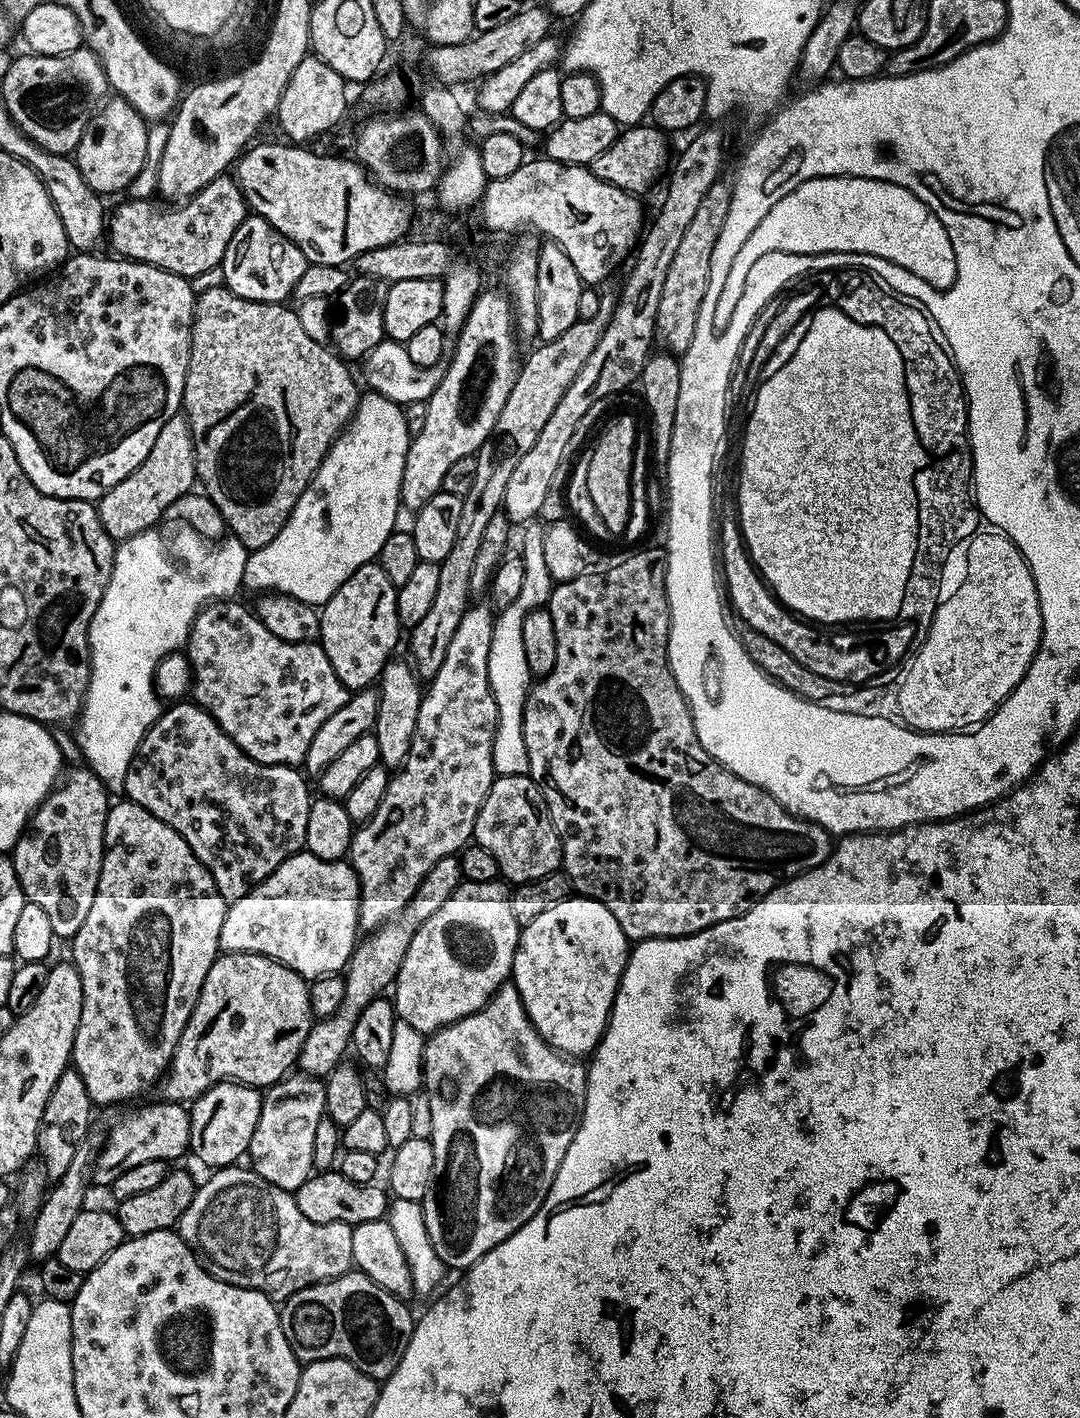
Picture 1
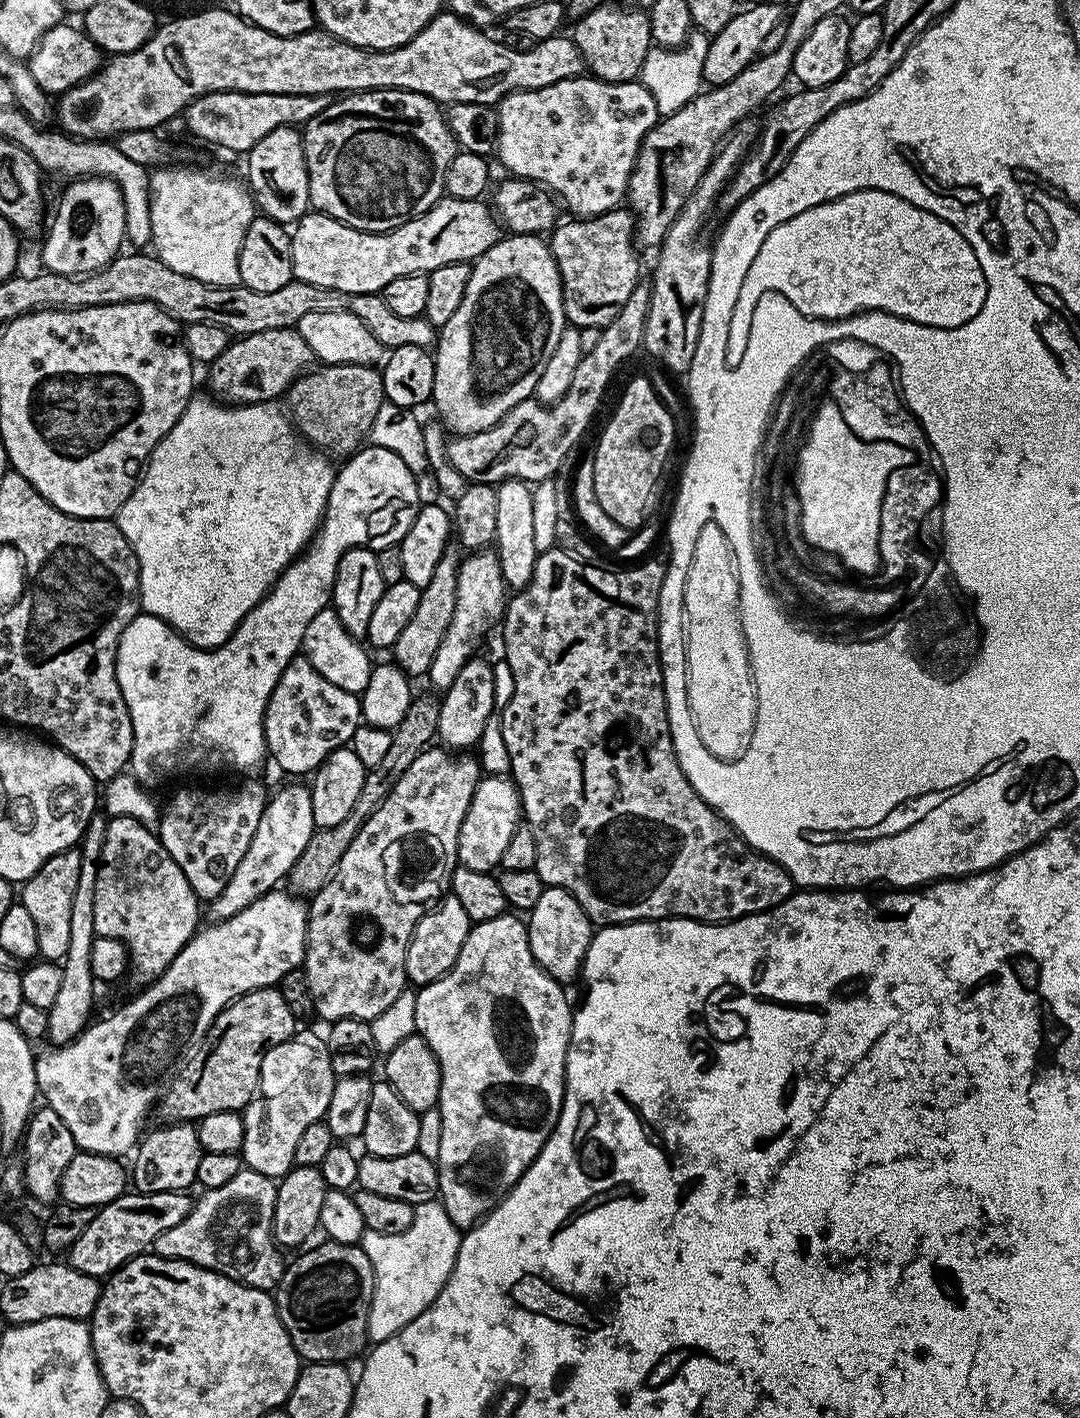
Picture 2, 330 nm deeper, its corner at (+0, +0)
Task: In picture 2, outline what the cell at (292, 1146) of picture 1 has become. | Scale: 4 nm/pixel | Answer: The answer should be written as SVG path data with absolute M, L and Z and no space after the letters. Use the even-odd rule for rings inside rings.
M300 1030L286 1042L269 1048L262 1058L258 1094L242 1112L244 1141L240 1152L243 1163L263 1176L286 1175L296 1164L294 1150L306 1126L325 1119L337 1079L323 1035Z

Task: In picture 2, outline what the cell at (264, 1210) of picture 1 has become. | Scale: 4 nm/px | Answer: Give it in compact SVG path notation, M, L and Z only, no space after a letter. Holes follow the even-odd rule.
M247 1166L241 1167L240 1172L234 1174L230 1182L226 1182L226 1186L207 1189L203 1193L204 1197L193 1203L190 1214L186 1214L186 1218L182 1218L178 1226L158 1234L158 1238L152 1243L151 1251L162 1258L184 1260L211 1272L220 1272L223 1276L229 1276L232 1280L251 1288L275 1289L286 1267L285 1253L272 1237L276 1186L277 1181L273 1177L258 1174Z

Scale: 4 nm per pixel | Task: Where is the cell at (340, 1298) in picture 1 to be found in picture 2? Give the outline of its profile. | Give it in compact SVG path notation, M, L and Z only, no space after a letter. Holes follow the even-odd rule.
M325 1239L323 1243L313 1243L309 1252L301 1251L301 1256L285 1267L280 1283L274 1289L274 1299L282 1326L286 1326L290 1342L294 1342L301 1361L339 1364L349 1362L348 1360L354 1359L356 1355L359 1357L369 1347L368 1319L376 1275L370 1258L366 1258L360 1244L339 1244L329 1239Z

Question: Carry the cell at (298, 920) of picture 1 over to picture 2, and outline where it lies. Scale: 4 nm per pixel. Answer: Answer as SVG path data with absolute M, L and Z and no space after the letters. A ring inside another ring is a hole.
M280 891L267 892L258 898L258 902L250 902L246 910L234 914L234 918L209 923L205 932L204 929L197 931L167 970L140 990L129 1004L122 1005L120 1012L112 1012L105 1020L89 1023L77 1040L49 1047L49 1052L41 1051L37 1055L39 1095L43 1103L62 1118L73 1134L77 1149L117 1158L123 1157L123 1152L131 1153L142 1136L140 1123L163 1097L165 1088L183 1068L184 1061L204 1041L204 1035L225 1004L256 988L279 985L290 970L303 965L308 945L308 904L291 891Z

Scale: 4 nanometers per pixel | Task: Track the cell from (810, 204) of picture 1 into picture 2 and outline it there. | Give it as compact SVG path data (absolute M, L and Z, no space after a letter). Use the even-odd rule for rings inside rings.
M863 188L846 194L843 200L822 202L804 210L766 236L746 272L741 289L736 292L733 317L727 326L726 356L730 364L738 364L755 309L754 300L763 291L779 290L800 313L810 312L816 320L837 322L859 312L889 312L922 326L957 328L970 322L970 318L982 310L987 289L986 274L982 274L982 266L978 266L970 242L966 242L950 222L889 192Z

